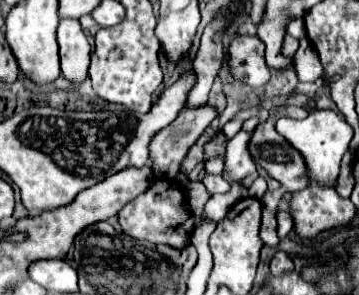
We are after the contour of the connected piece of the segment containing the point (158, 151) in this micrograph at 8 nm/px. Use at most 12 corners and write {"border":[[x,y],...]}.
{"border":[[183,108],[155,134],[149,166],[173,180],[217,112]]}

